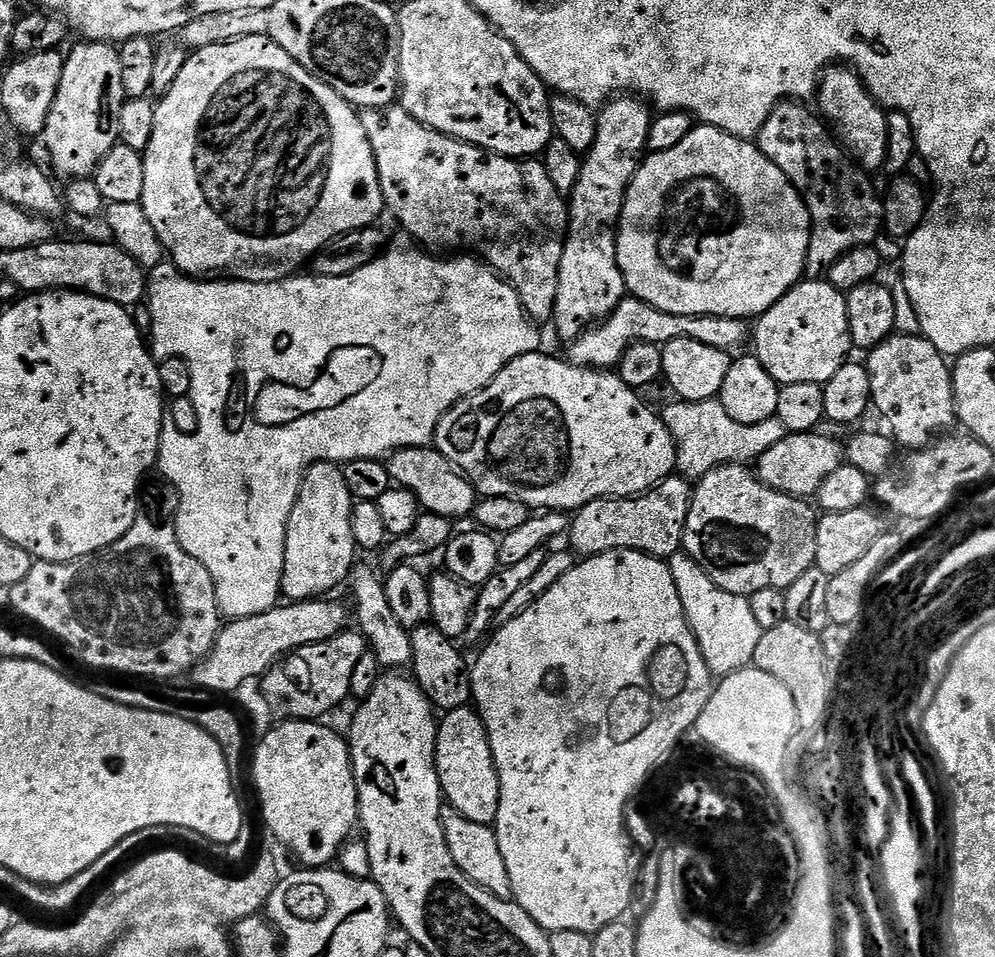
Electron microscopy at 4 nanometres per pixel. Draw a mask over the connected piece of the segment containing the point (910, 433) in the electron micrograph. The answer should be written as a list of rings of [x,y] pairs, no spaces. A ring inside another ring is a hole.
[[[893,334],[867,356],[872,404],[884,415],[887,431],[901,449],[926,448],[937,438],[951,433],[955,429],[952,427],[957,427],[952,368],[925,336]]]

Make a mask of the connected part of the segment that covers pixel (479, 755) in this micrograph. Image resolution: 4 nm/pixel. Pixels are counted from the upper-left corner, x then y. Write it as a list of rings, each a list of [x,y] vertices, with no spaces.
[[[465,706],[443,713],[436,729],[436,769],[440,791],[450,807],[458,810],[462,818],[470,818],[470,822],[495,825],[500,801],[500,779],[486,726],[475,707]]]

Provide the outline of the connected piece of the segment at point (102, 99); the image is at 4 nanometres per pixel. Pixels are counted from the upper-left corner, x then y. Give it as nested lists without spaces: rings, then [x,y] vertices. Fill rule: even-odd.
[[[80,42],[72,53],[65,55],[62,82],[58,82],[58,94],[54,94],[54,106],[50,106],[50,118],[46,118],[42,133],[52,168],[65,176],[65,181],[95,177],[102,158],[120,139],[118,114],[125,97],[119,56],[112,44],[99,42]]]

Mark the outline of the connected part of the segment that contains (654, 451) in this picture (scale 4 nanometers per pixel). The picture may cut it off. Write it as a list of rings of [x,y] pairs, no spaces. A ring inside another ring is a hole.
[[[537,350],[511,360],[489,382],[487,388],[483,388],[481,392],[476,392],[472,396],[467,396],[465,400],[460,400],[438,422],[434,437],[435,448],[450,461],[453,468],[463,473],[481,497],[509,496],[527,504],[532,510],[555,510],[568,514],[595,500],[643,496],[677,471],[675,440],[670,430],[664,425],[663,415],[657,410],[655,412],[654,409],[647,408],[643,398],[640,397],[643,395],[637,389],[628,386],[615,371],[576,368],[569,364],[567,359],[555,360],[554,357],[543,356],[542,353],[543,351]]]

